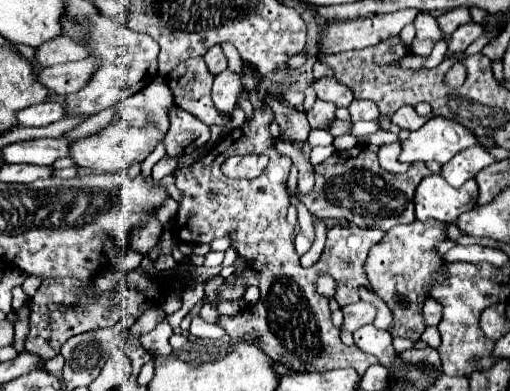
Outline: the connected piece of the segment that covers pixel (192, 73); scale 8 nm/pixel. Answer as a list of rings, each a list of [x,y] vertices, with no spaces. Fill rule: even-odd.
[[[201,57],[183,61],[173,73],[169,73],[169,87],[175,95],[175,103],[193,113],[205,125],[229,125],[231,115],[219,113],[211,101],[211,85],[215,75],[207,71]]]

